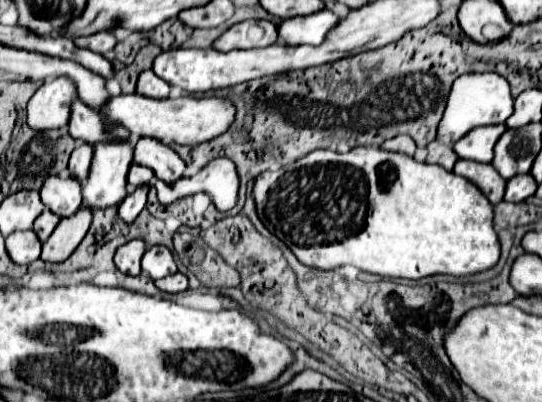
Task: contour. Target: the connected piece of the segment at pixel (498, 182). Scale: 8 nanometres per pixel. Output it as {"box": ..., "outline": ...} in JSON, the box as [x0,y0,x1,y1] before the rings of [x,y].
{"box":[454,160,506,204],"outline":[[[458,160],[454,166],[454,174],[460,174],[474,186],[482,190],[482,194],[490,200],[490,204],[498,204],[506,190],[506,180],[494,170],[492,164],[480,164],[474,160]]]}

